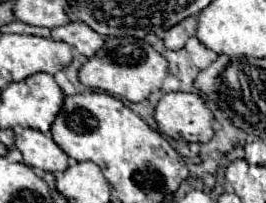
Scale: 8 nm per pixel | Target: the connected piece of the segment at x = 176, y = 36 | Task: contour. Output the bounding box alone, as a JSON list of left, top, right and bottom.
[164,16,198,50]

